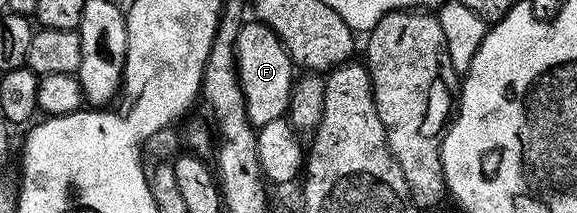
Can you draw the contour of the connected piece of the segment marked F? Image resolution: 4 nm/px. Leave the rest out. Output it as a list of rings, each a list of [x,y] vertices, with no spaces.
[[[258,19],[244,20],[235,44],[235,62],[239,68],[239,85],[243,88],[251,124],[258,127],[284,116],[291,103],[293,62],[278,35]]]

